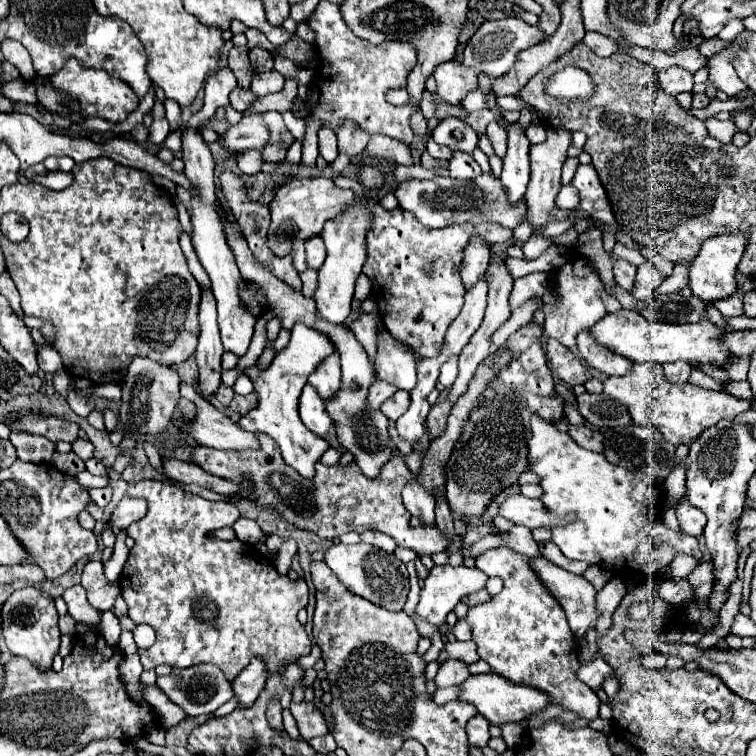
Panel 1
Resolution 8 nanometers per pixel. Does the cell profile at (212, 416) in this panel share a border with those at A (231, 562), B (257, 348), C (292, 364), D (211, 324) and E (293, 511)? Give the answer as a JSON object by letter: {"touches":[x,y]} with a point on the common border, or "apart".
{"A":"apart","B":"apart","C":{"touches":[244,429]},"D":{"touches":[201,394]},"E":{"touches":[233,449]}}

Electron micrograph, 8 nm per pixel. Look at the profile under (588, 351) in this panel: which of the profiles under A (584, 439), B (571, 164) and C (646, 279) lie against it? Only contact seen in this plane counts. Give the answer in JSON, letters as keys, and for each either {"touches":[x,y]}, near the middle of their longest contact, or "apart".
{"A":"apart","B":"apart","C":"apart"}

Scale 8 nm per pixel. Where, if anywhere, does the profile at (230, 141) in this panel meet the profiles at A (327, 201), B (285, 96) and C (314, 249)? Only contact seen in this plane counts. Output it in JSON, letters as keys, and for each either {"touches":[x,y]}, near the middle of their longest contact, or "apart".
{"A":"apart","B":{"touches":[253,114]},"C":"apart"}

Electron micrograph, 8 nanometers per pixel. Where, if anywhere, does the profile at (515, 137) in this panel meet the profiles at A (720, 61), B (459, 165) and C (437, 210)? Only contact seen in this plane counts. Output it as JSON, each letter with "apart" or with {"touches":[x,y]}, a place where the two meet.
{"A":"apart","B":"apart","C":{"touches":[506,195]}}

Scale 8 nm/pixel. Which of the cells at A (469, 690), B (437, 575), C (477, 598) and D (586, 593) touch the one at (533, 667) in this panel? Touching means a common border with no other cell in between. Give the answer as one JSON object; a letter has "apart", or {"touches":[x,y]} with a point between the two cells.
{"A":{"touches":[523,683]},"B":{"touches":[483,571]},"C":{"touches":[481,603]},"D":{"touches":[553,597]}}

